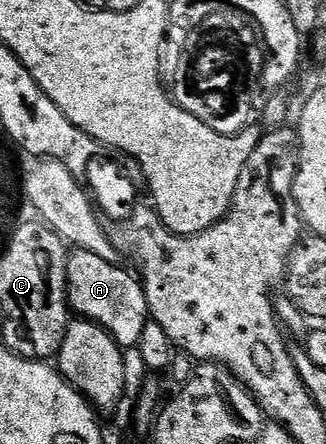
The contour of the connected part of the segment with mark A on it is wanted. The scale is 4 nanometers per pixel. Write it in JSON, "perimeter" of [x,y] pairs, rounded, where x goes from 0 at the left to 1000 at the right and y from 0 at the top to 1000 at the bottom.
{"perimeter":[[[230,561],[206,579],[196,651],[209,689],[230,709],[276,718],[319,736],[380,784],[414,779],[439,764],[436,748],[454,725],[448,662],[433,633],[408,615],[371,608],[362,595],[319,586],[279,565]]]}

